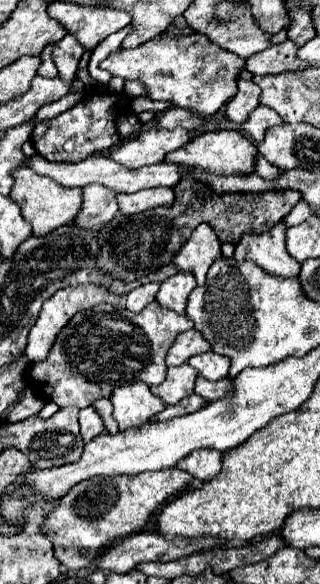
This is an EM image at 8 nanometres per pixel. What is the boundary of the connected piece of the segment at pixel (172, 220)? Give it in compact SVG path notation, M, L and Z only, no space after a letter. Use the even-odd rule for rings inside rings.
M183 172L181 180L173 188L175 202L167 206L159 206L155 210L147 210L131 216L117 216L101 230L99 236L99 270L107 272L115 280L123 280L125 284L135 282L147 272L155 272L161 266L171 264L171 256L179 252L179 248L187 242L191 232L207 222L221 244L231 242L239 244L243 234L261 234L273 228L279 220L283 220L293 206L301 200L301 192L295 190L267 190L267 192L237 192L237 194L217 194L205 182L197 180L189 172Z

